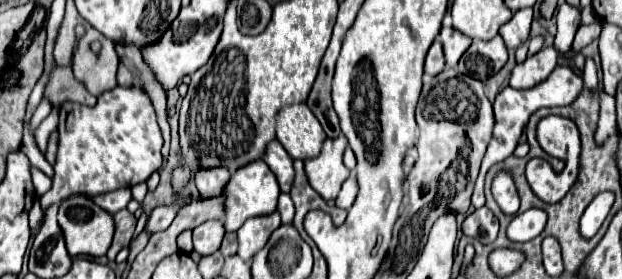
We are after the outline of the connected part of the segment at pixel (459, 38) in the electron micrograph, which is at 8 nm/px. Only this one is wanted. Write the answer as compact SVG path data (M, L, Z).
M447 25L447 27L441 29L439 39L441 39L441 43L443 43L447 67L455 67L455 65L459 63L461 55L469 49L469 43L473 41L473 39L469 39L467 35L461 35L461 31L453 29L451 25Z

